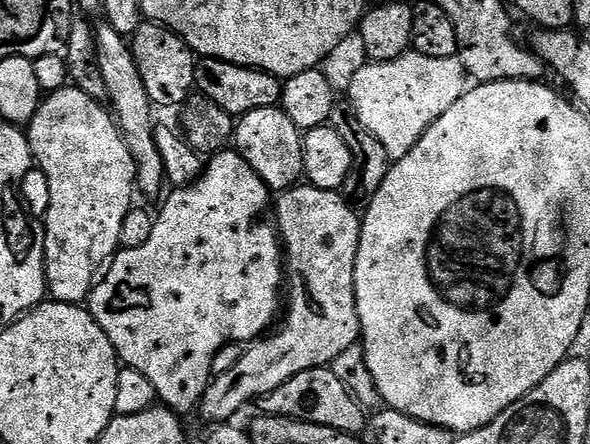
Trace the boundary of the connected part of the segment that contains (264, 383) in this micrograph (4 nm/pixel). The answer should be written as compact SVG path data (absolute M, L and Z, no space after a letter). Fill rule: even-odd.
M296 184L292 186L291 189L282 191L282 193L278 195L278 198L279 207L275 210L276 219L274 218L274 221L277 223L277 230L281 235L281 245L285 251L285 290L287 293L285 298L285 318L287 314L287 326L281 327L282 325L280 325L274 332L255 339L254 342L250 343L250 345L244 349L241 360L237 361L237 364L225 375L216 377L211 385L207 387L206 392L203 394L201 411L203 410L204 416L211 421L211 424L230 423L232 419L234 419L231 417L233 417L238 410L245 409L254 398L259 398L259 400L266 399L269 392L273 392L277 388L281 388L289 380L293 380L293 376L297 376L297 372L309 372L309 368L321 368L322 366L330 367L332 362L337 360L337 356L339 356L341 352L345 352L349 347L356 345L361 338L359 333L357 296L355 295L355 265L357 264L357 252L359 251L361 218L358 213L355 215L356 207L348 202L347 199L343 197L342 193L334 190L322 190L321 188L317 188L310 184Z

